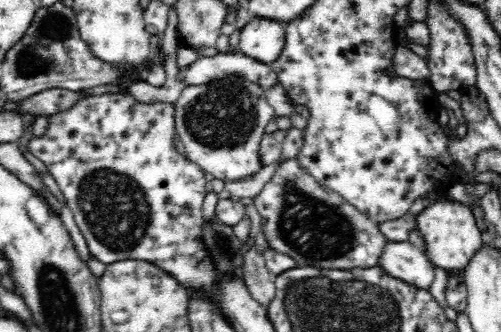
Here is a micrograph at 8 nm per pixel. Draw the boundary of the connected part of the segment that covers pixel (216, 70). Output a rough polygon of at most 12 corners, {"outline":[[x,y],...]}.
{"outline":[[247,54],[200,57],[179,70],[185,86],[240,76],[263,90],[278,74]]}

